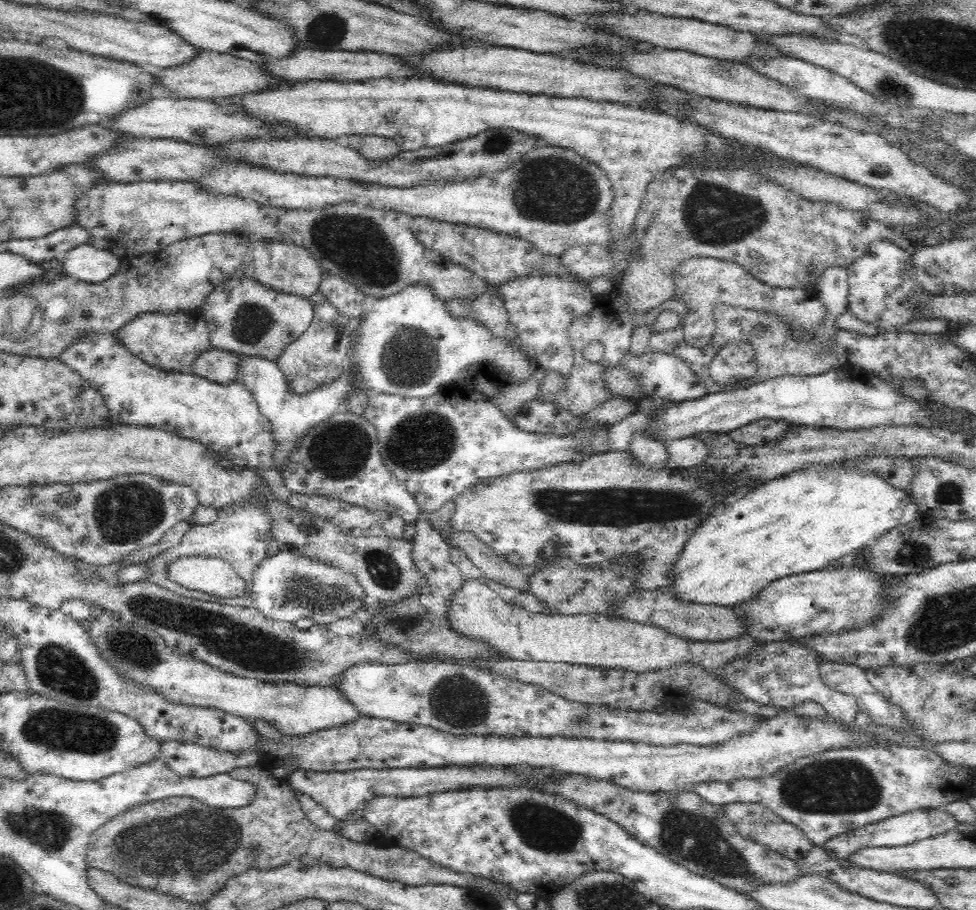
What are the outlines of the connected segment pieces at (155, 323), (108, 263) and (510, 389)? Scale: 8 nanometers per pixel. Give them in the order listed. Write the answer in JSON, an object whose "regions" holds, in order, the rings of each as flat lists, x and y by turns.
{"regions":[[[146,313,132,322,125,324,114,334,116,341,122,343,132,354,139,356,146,364,168,373,188,374,193,362,203,353,209,351,211,342,206,321,200,314]],[[92,244,80,245,62,257,63,274,77,281,102,284,120,268,121,259]],[[535,366,523,383,508,386,507,389,490,398,490,401,505,414,510,422,514,423,522,404,536,398,549,372,546,368]]]}

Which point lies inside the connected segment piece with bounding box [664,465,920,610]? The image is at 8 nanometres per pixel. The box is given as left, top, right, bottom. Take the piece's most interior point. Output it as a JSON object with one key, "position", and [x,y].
{"position":[800,522]}

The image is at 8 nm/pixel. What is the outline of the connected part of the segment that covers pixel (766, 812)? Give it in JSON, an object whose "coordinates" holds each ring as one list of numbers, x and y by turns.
{"coordinates":[[730,803,723,805,726,816,734,823,737,831,748,840,753,840,758,844,767,846,774,852,779,852,786,858,794,860,803,859,813,844,808,837,797,826,790,824,783,818,780,818,775,812,772,812,762,803]]}

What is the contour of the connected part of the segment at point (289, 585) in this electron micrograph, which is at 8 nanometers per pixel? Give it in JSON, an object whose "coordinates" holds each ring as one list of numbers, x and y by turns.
{"coordinates":[[286,544,280,545,280,552,275,556,261,560,253,574,254,608,275,621,295,623,306,617,313,618,316,626,327,627,334,620,361,614,363,599,364,591,352,573,298,555]]}

